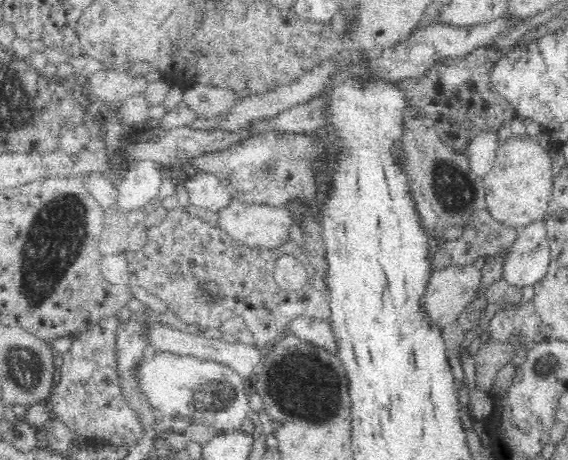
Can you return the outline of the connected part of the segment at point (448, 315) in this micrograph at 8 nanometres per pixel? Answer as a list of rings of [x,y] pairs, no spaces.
[[[474,263],[448,265],[434,270],[424,294],[426,313],[434,325],[446,326],[454,322],[462,310],[469,308],[482,286],[482,271]]]

